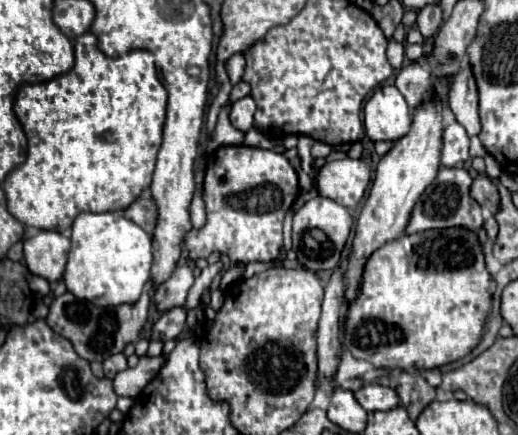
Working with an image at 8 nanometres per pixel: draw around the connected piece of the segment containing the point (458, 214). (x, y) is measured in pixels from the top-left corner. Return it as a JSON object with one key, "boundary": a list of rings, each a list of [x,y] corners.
{"boundary":[[[463,166],[441,168],[435,182],[423,192],[423,196],[415,204],[415,210],[407,226],[407,234],[431,230],[431,228],[447,228],[447,226],[465,226],[469,230],[479,230],[483,226],[483,216],[481,216],[481,206],[469,196],[471,182],[473,180]]]}

